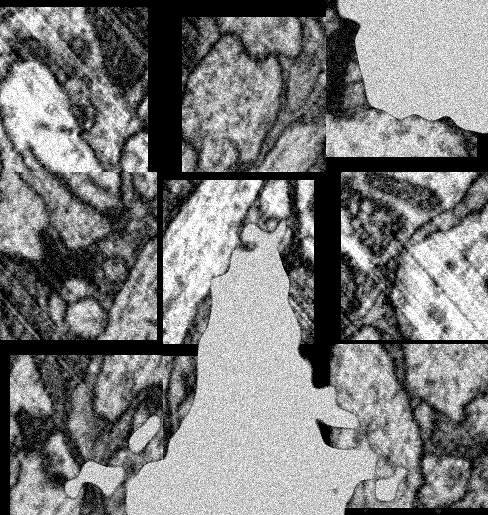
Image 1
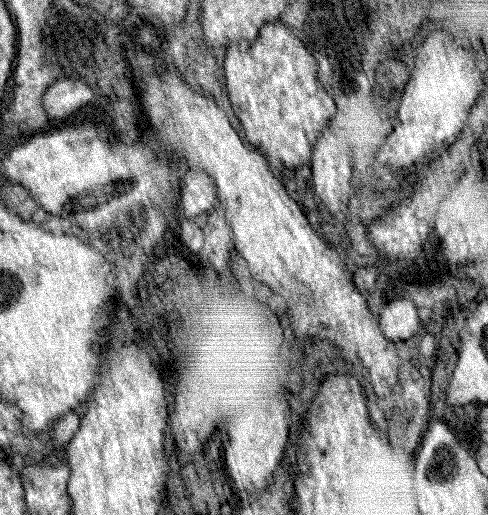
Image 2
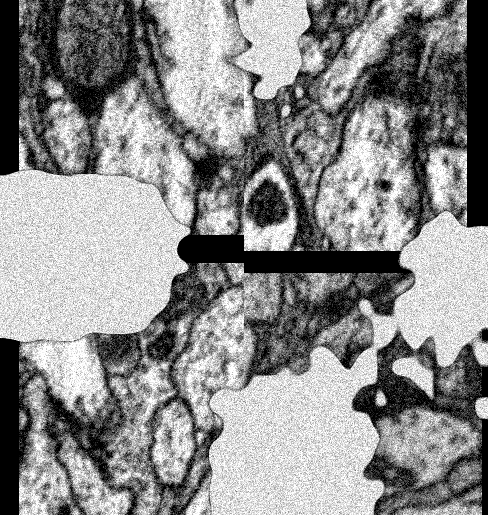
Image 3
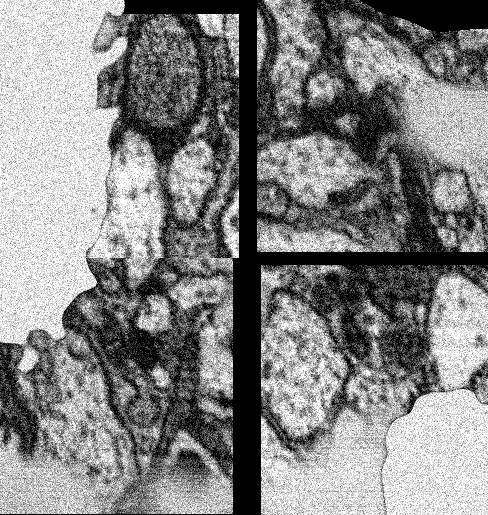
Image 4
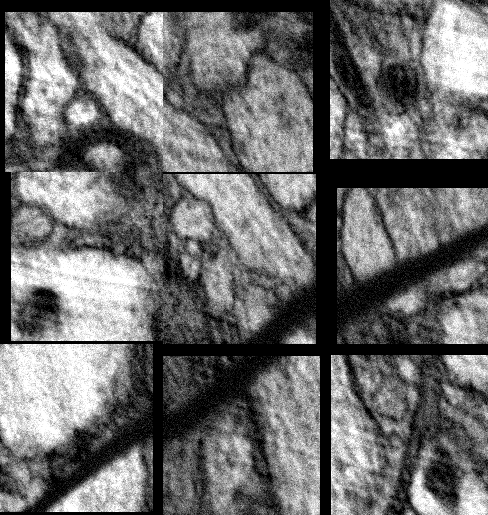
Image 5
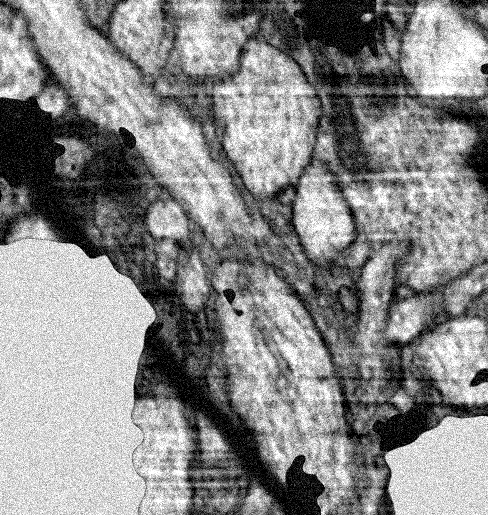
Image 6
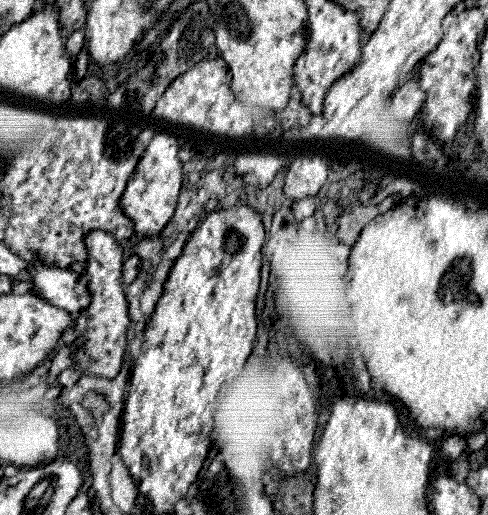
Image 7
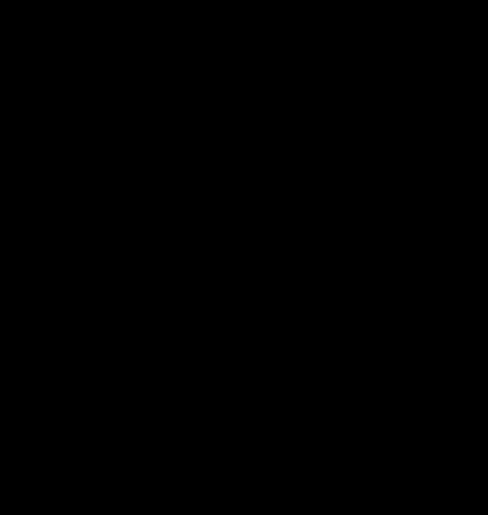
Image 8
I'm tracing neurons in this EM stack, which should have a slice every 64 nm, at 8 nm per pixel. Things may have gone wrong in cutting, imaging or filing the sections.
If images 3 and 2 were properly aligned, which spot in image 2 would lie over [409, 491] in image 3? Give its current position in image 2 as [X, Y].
[71, 219]

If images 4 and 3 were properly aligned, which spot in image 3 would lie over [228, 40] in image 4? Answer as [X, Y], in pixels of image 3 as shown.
[29, 4]

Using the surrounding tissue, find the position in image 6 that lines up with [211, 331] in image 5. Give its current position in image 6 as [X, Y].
[187, 324]

